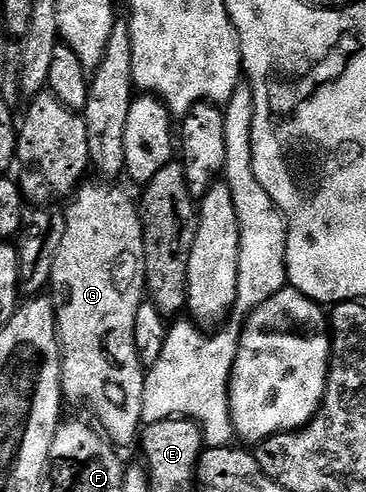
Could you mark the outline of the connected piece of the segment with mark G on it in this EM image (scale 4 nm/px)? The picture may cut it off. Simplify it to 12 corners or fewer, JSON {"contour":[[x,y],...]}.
{"contour":[[119,185],[66,204],[49,298],[63,398],[136,446],[143,223]]}

